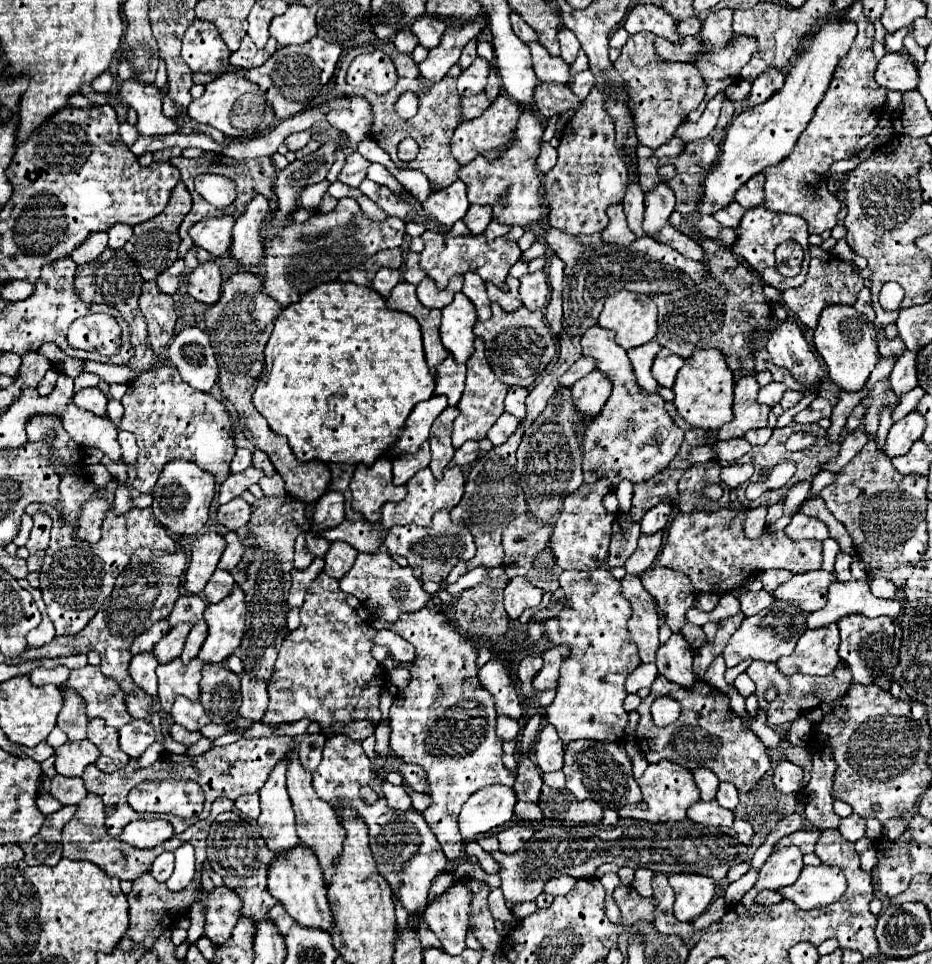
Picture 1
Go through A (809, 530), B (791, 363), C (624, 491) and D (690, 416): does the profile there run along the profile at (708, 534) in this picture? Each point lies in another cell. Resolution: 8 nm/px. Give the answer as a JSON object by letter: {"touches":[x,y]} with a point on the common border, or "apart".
{"A":{"touches":[800,540]},"B":"apart","C":"apart","D":"apart"}

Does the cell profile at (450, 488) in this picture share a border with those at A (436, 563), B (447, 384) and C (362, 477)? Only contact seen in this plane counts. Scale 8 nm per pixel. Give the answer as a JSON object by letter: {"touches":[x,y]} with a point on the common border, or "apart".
{"A":{"touches":[417,524]},"B":"apart","C":{"touches":[393,502]}}

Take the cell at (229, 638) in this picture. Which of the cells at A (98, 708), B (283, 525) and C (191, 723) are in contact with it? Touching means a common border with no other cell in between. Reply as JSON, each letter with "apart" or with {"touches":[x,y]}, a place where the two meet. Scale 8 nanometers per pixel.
{"A":"apart","B":{"touches":[245,615]},"C":"apart"}

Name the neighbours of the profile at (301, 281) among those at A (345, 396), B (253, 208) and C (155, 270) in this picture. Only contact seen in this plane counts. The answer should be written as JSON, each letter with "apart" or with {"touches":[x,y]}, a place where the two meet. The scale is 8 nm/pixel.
{"A":{"touches":[310,290]},"B":{"touches":[264,247]},"C":"apart"}

